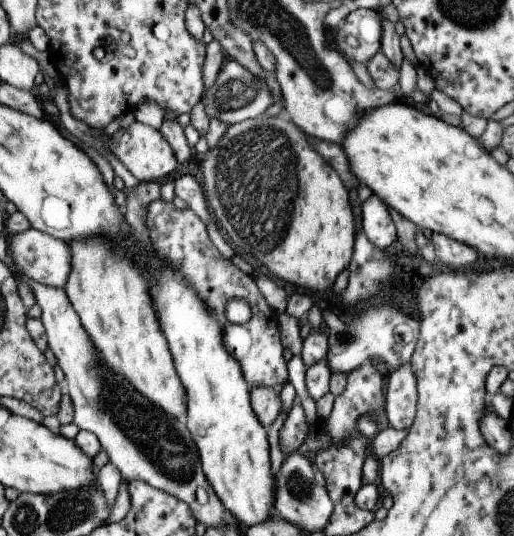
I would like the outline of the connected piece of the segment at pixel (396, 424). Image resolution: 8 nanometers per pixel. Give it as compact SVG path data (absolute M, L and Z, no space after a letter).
M409 363L391 370L385 383L383 411L389 428L408 430L416 410L416 377Z

